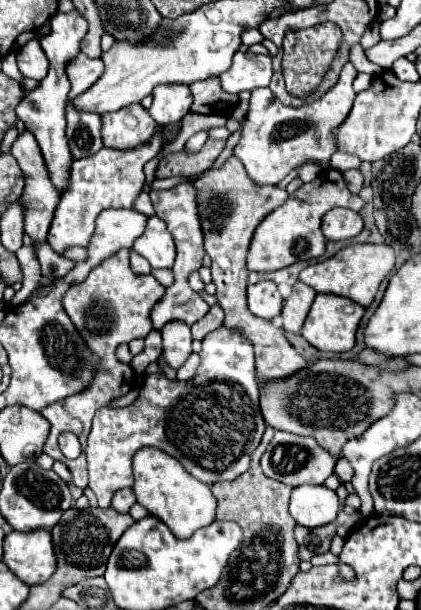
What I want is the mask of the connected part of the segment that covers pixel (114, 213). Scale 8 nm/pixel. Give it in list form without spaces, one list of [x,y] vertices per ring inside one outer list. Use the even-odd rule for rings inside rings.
[[[110,209],[102,211],[96,219],[96,231],[88,245],[88,259],[76,263],[76,267],[64,277],[64,281],[80,283],[88,277],[90,269],[114,255],[118,249],[130,249],[132,243],[144,233],[148,217],[134,209]]]

